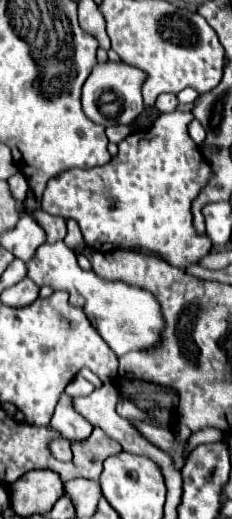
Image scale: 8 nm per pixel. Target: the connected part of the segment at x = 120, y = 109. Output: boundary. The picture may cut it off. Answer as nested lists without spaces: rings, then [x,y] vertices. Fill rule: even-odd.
[[[106,62],[96,64],[92,74],[88,76],[84,88],[82,88],[82,106],[90,120],[102,124],[102,126],[116,126],[116,124],[132,124],[138,114],[144,110],[142,102],[142,82],[144,82],[142,70],[128,66],[124,62]]]

